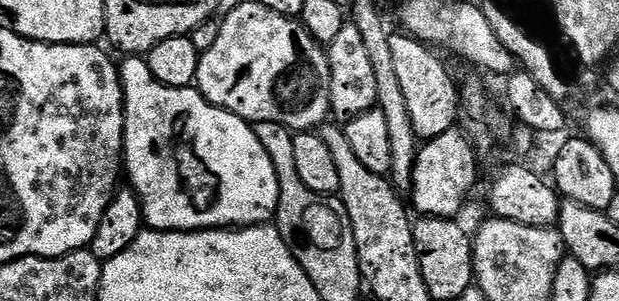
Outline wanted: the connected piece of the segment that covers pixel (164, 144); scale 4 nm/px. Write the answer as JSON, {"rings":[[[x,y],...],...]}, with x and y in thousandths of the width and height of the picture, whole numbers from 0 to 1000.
{"rings":[[[208,183],[194,206],[195,286],[202,319],[202,502],[199,575],[215,611],[221,654],[202,621],[183,645],[166,741],[153,767],[150,844],[163,870],[186,860],[231,767],[228,708],[247,767],[330,767],[401,754],[439,738],[451,674],[451,595],[438,542],[438,515],[418,475],[409,415],[373,369],[342,349],[317,292],[284,296],[270,289],[244,249],[239,199],[228,183]]]}

